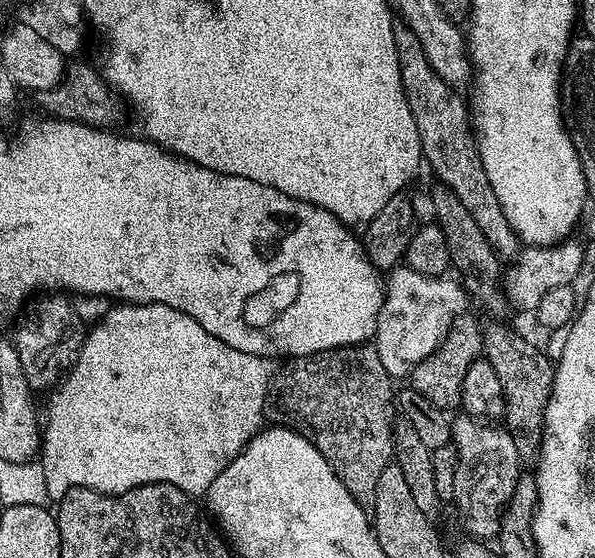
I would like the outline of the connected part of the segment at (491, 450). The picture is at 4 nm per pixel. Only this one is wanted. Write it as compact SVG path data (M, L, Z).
M458 415L452 421L452 444L458 452L452 501L453 504L458 504L462 525L470 532L467 534L471 538L497 538L500 522L507 508L505 505L513 499L514 488L518 485L520 462L516 443L512 443L512 435L505 427Z

